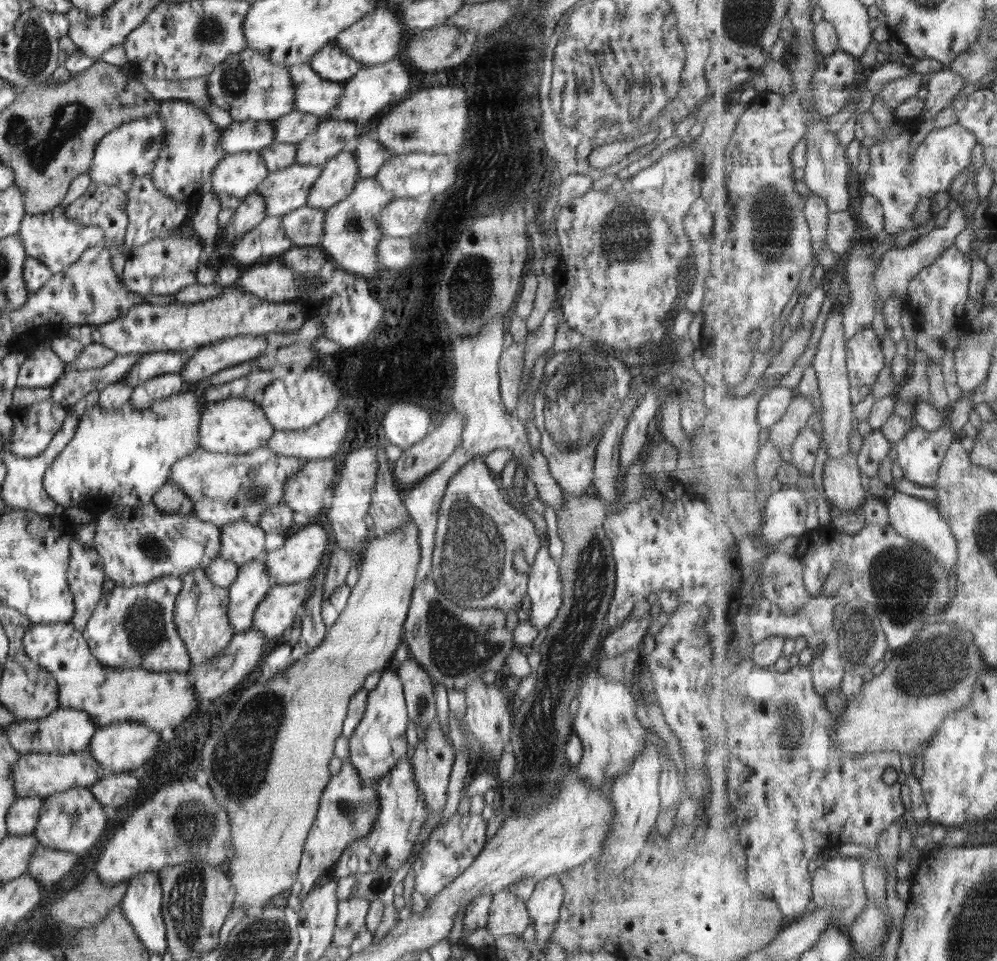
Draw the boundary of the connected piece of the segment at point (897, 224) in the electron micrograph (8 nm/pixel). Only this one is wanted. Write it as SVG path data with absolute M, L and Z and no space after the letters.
M958 122L952 126L946 128L937 127L927 136L920 147L916 150L912 162L910 162L910 140L912 131L902 133L894 138L888 138L885 141L877 142L870 148L870 156L872 159L872 165L868 172L868 177L865 180L867 192L874 196L877 196L884 205L885 215L887 218L888 234L905 233L908 231L916 231L918 227L914 227L914 212L918 210L918 204L920 204L920 198L926 196L930 199L935 194L942 191L949 191L952 188L952 184L956 182L956 178L974 162L974 148L981 144L981 140L978 136L970 130L964 124Z

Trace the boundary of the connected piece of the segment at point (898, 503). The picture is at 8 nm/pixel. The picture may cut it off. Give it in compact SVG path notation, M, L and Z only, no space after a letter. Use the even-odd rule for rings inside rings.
M898 492L890 498L888 509L890 520L900 534L908 540L929 548L949 572L958 573L961 559L960 542L952 530L951 522L942 514L935 501Z

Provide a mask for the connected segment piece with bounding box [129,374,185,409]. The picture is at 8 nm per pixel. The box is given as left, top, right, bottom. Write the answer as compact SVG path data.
M164 374L149 379L140 386L133 388L129 402L137 409L145 409L155 403L157 400L168 398L179 394L182 390L184 380L180 375Z

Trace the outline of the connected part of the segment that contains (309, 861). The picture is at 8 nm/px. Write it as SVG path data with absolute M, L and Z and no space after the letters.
M349 762L342 764L337 776L331 776L330 782L324 788L316 818L310 827L304 851L298 869L297 878L302 883L301 898L308 895L308 891L323 874L329 874L344 849L359 838L366 838L371 833L373 824L380 814L380 803L376 794L376 783L362 786L362 780L356 772L356 767Z

